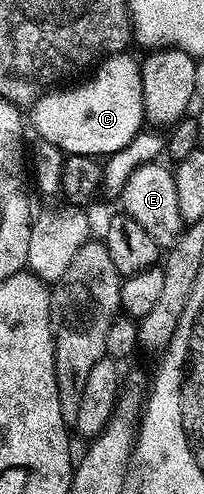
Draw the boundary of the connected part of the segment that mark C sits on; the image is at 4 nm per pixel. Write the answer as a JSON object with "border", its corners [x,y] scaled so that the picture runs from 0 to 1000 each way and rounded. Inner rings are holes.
{"border":[[[632,105],[554,107],[515,117],[436,150],[426,164],[363,172],[348,180],[265,176],[181,198],[142,215],[137,245],[167,251],[167,261],[201,283],[255,289],[309,312],[412,314],[466,322],[588,306],[637,283],[706,261],[696,233],[696,136],[681,117],[632,115]]]}

